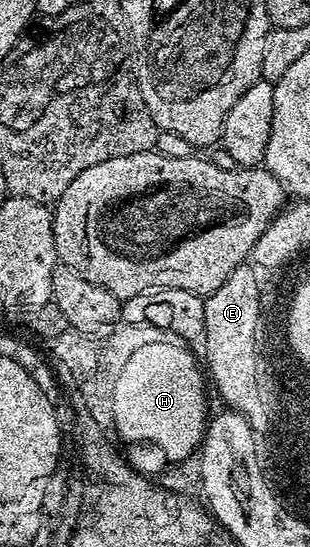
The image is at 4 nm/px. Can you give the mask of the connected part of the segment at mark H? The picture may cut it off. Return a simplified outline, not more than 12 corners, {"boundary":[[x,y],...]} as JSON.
{"boundary":[[177,344],[143,347],[114,400],[116,434],[171,463],[202,444],[202,368]]}

